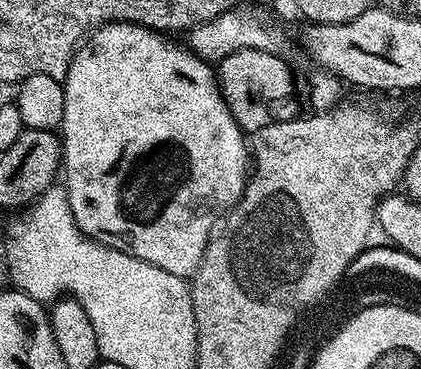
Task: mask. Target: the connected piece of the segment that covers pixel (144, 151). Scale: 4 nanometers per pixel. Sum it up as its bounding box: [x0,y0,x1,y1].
[58,24,250,278]

